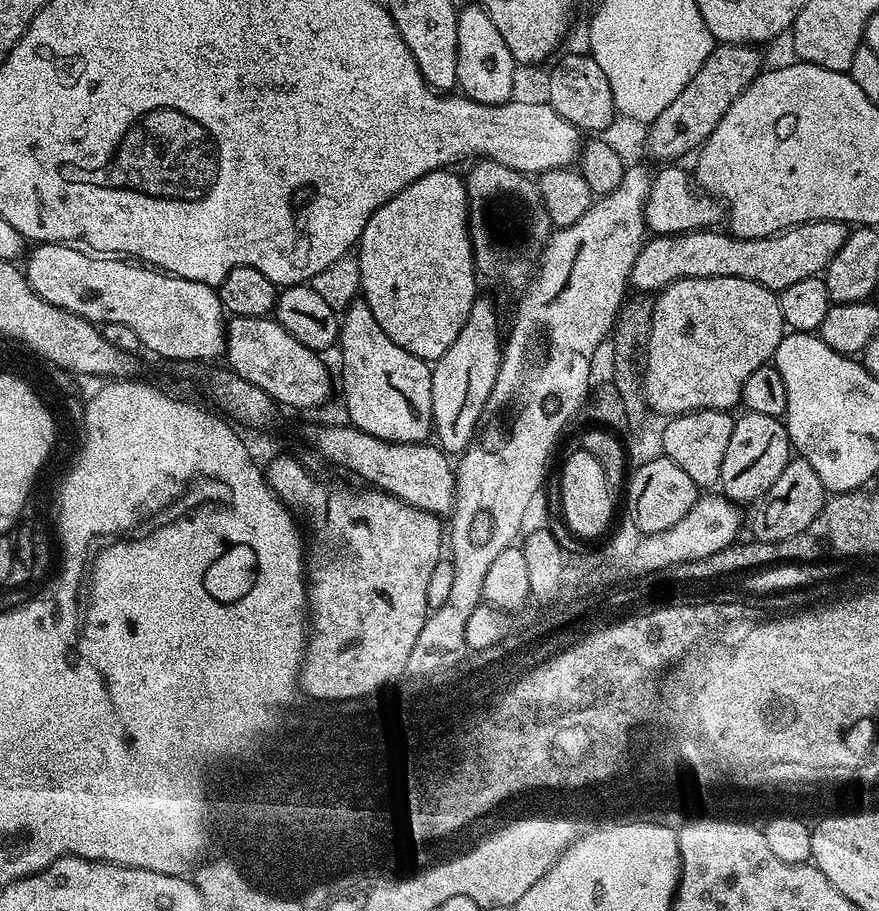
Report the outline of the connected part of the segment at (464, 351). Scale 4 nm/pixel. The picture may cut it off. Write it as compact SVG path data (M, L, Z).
M477 298L474 306L470 306L470 314L458 330L458 338L454 338L454 346L442 354L431 365L432 369L432 427L439 447L449 454L463 454L469 451L475 441L480 427L480 419L484 413L486 402L490 398L490 390L494 390L494 382L498 378L500 357L502 355L502 328L500 332L500 316L490 301Z

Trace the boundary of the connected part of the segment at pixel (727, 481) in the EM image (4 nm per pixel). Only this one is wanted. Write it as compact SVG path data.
M744 412L735 417L736 425L730 434L730 443L722 457L719 491L737 505L745 506L751 500L759 501L774 486L778 474L788 465L790 445L788 429L783 419L770 414Z

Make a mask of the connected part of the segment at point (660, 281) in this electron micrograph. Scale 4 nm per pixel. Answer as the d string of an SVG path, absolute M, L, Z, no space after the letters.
M811 220L809 224L797 224L778 236L766 238L738 238L727 231L701 230L679 232L677 236L653 235L641 248L634 262L631 287L637 293L659 293L674 280L682 278L746 278L758 282L763 288L771 288L779 294L786 286L794 286L802 278L820 276L828 263L842 250L849 229L837 220Z

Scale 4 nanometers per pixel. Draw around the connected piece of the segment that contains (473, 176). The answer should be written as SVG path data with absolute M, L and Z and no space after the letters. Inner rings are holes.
M480 158L473 164L476 165L469 170L464 185L468 191L468 236L472 239L476 271L496 284L527 285L554 231L537 181L493 160Z

